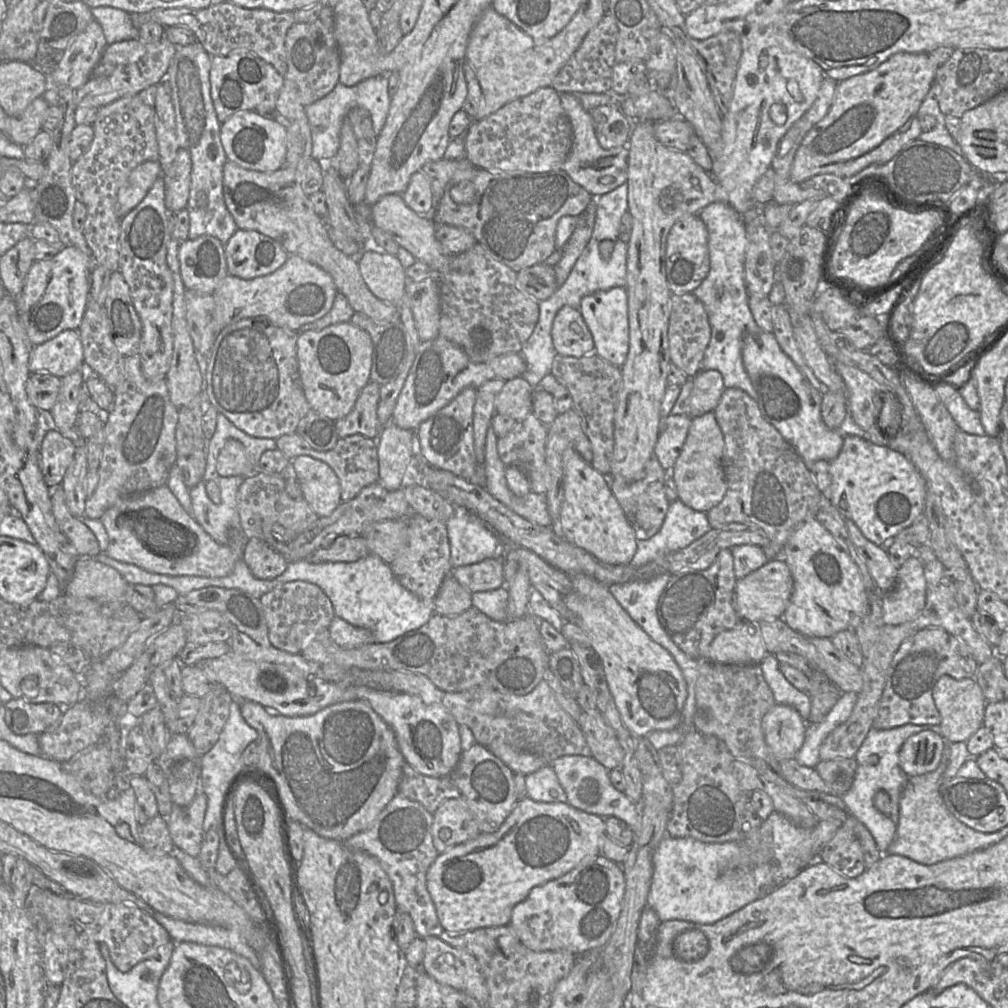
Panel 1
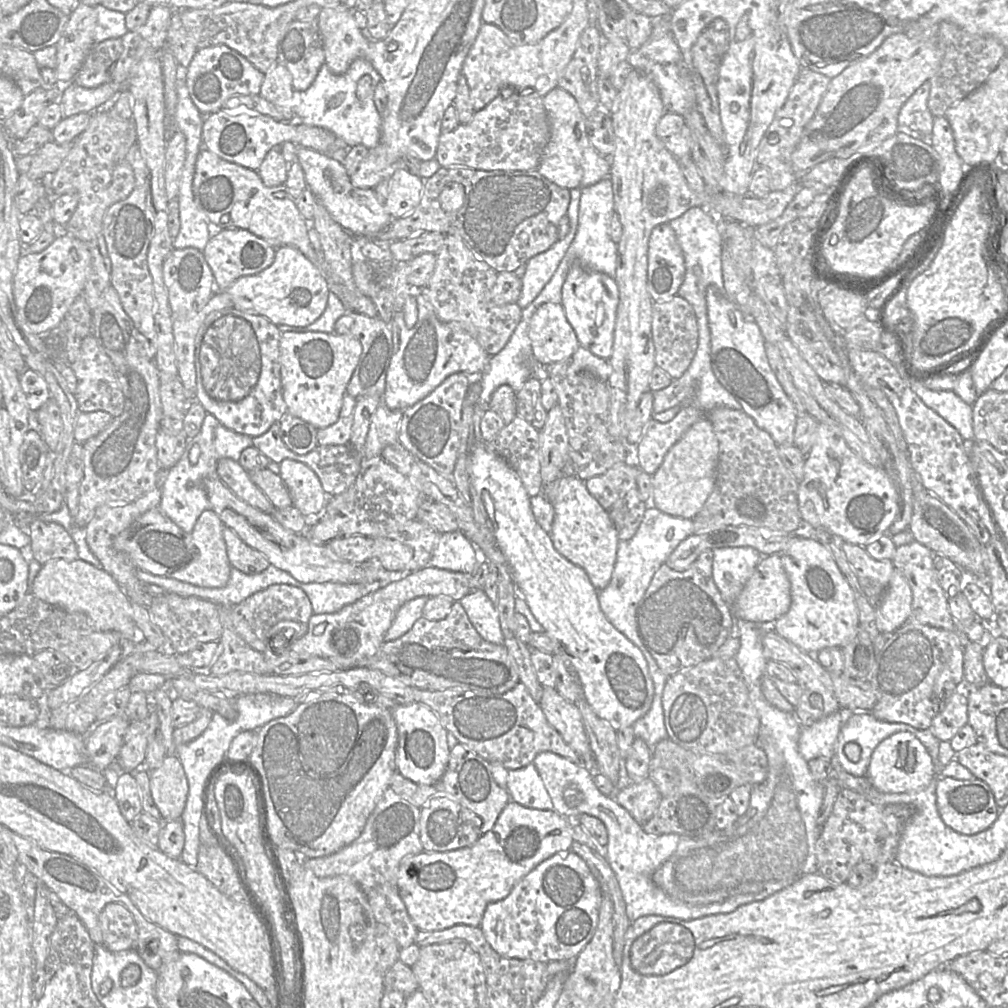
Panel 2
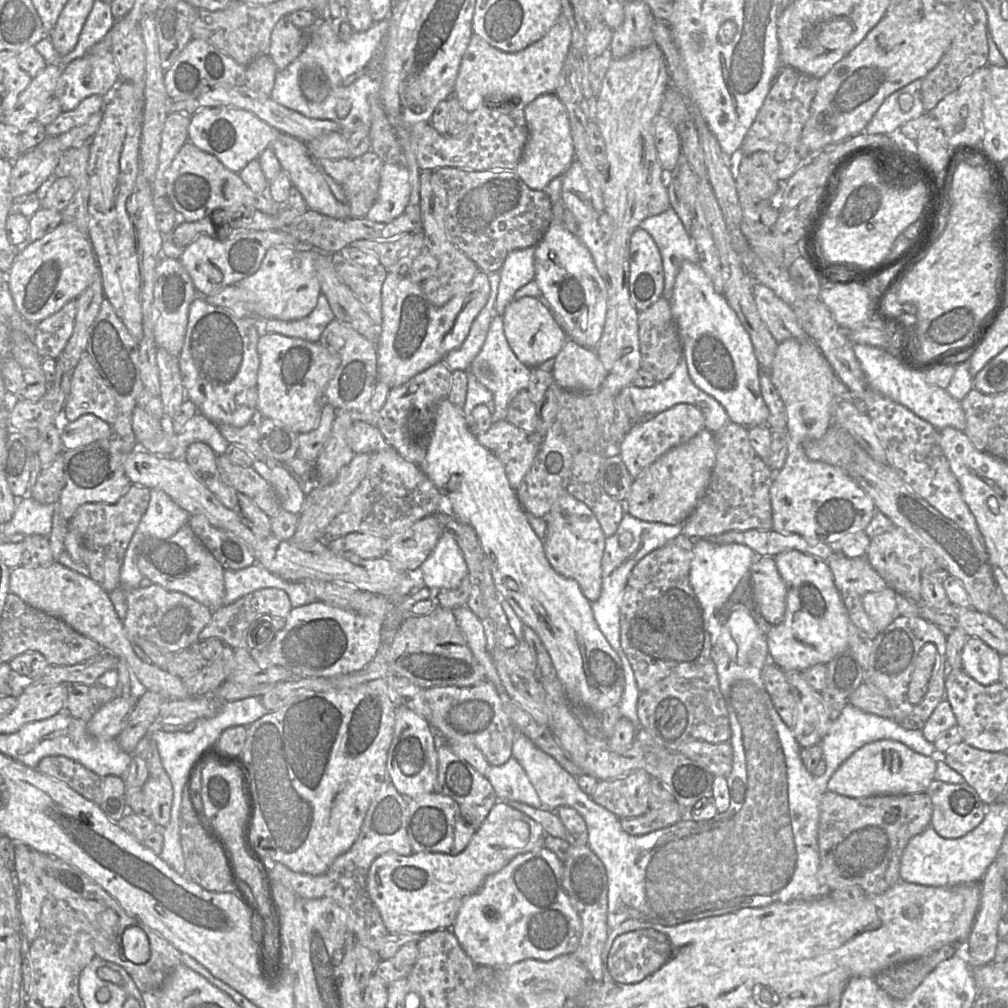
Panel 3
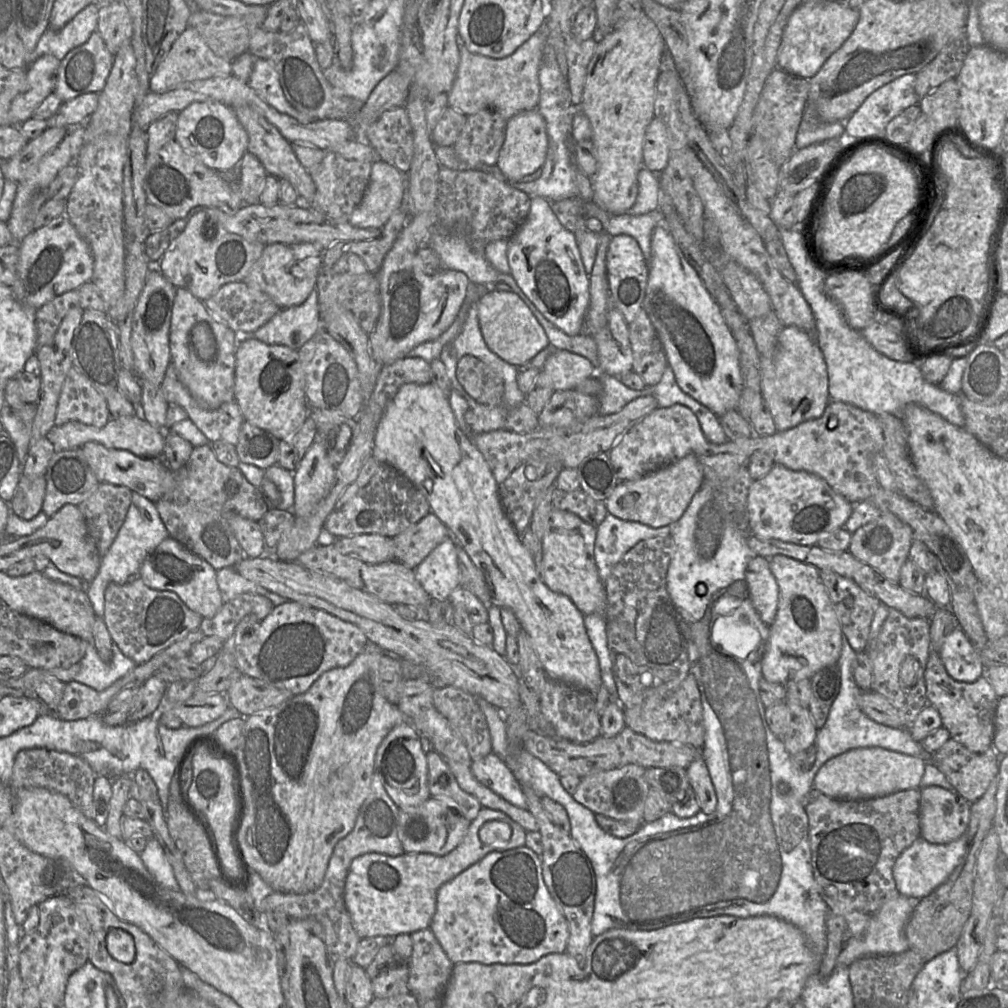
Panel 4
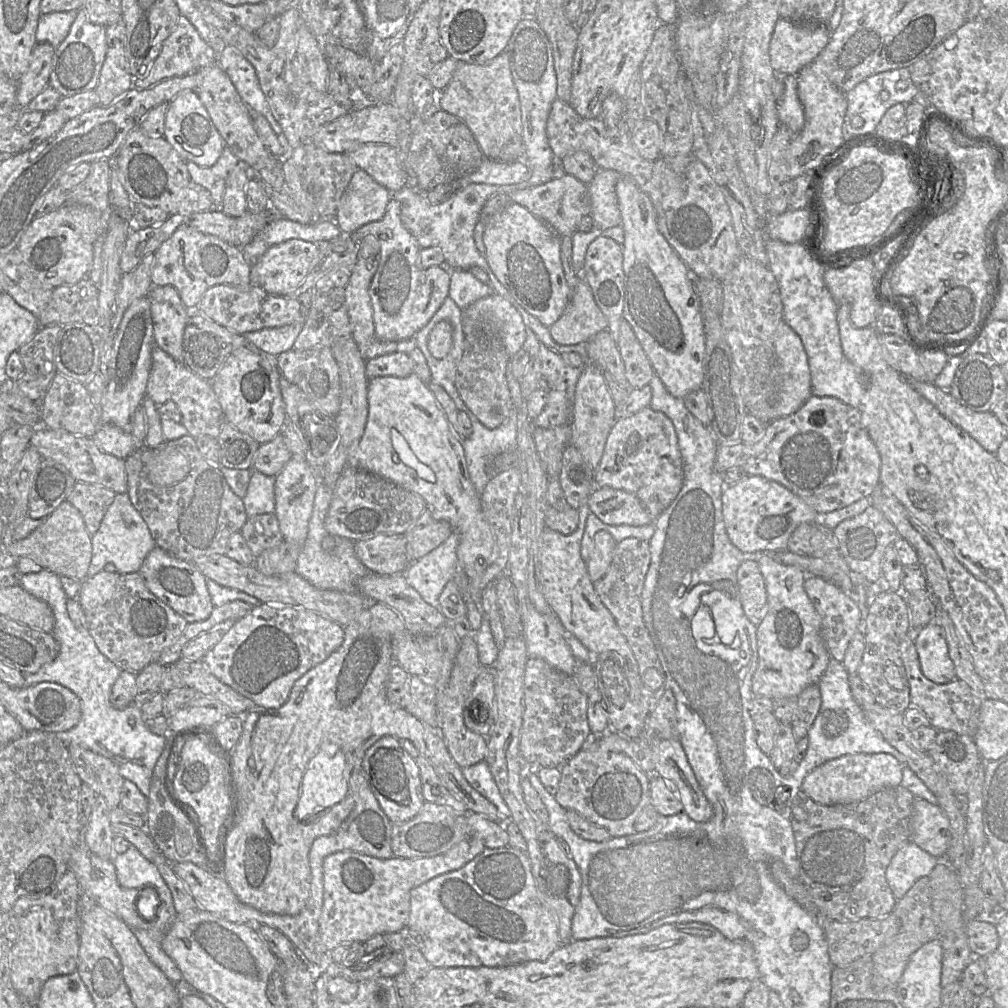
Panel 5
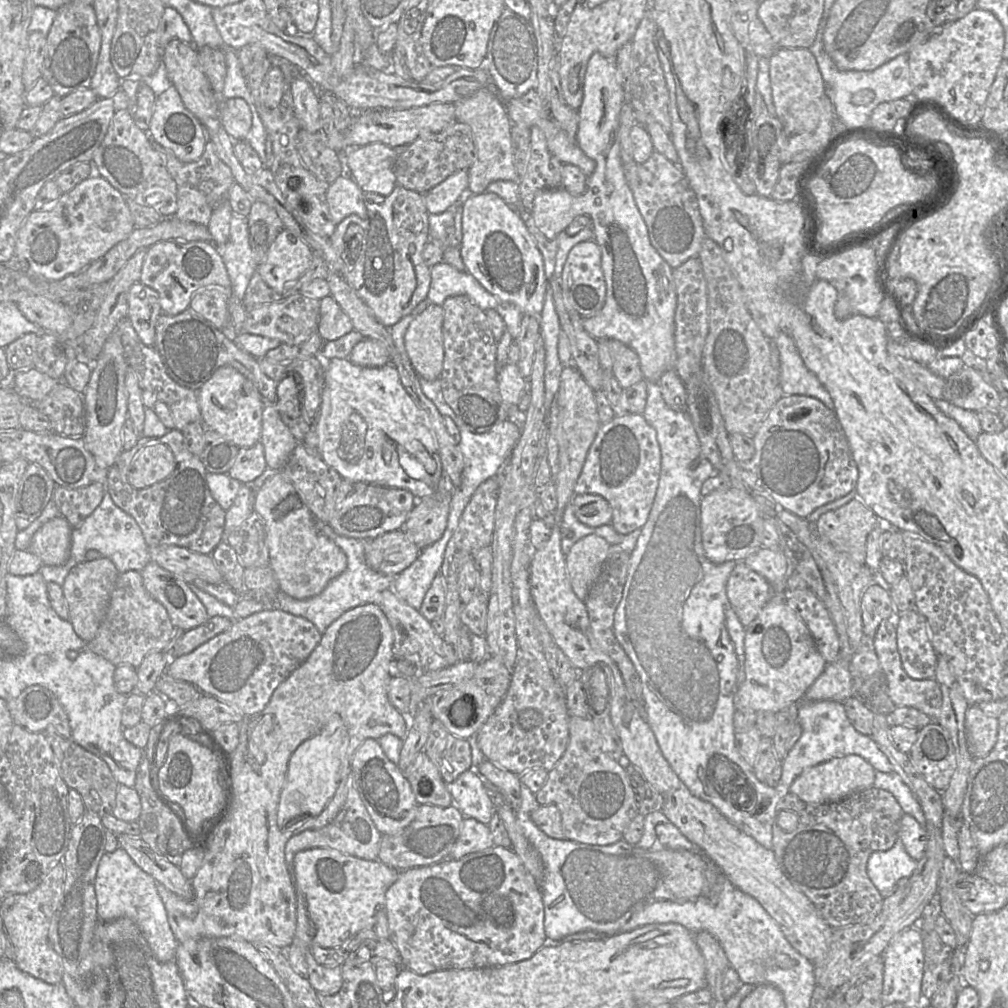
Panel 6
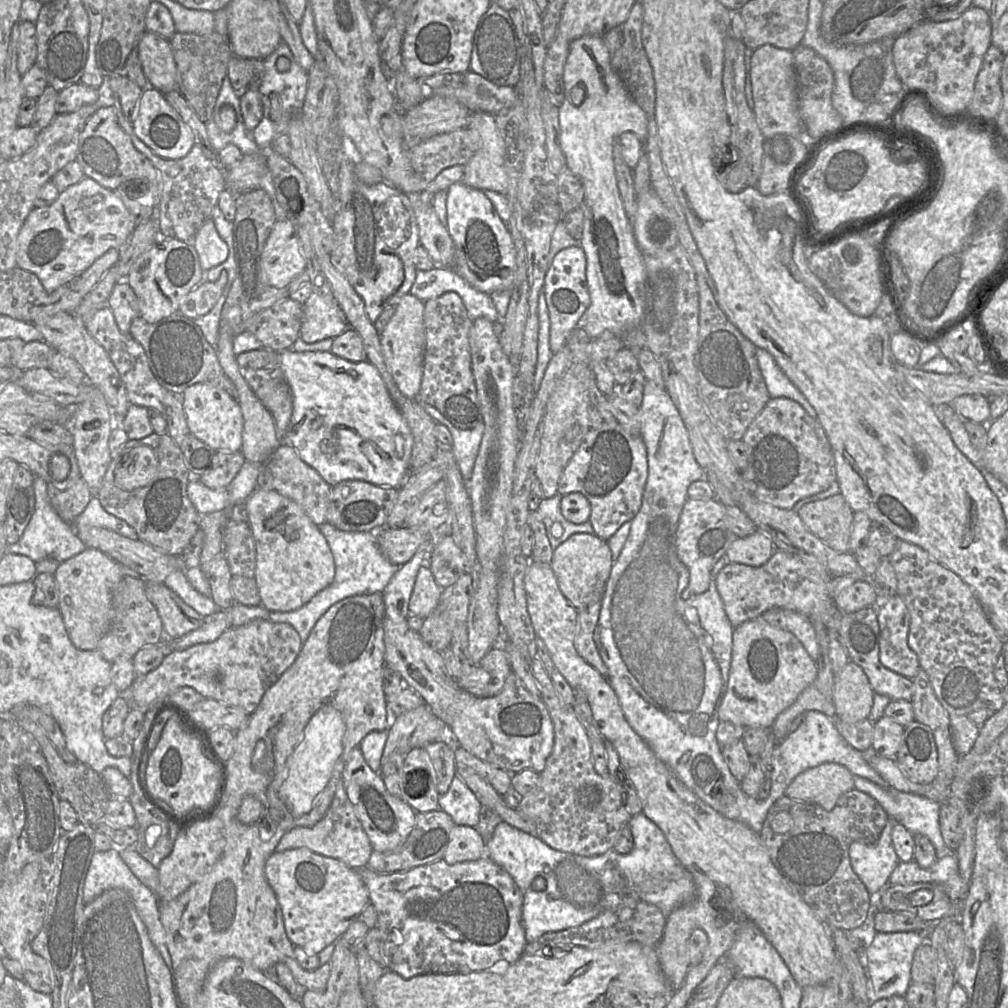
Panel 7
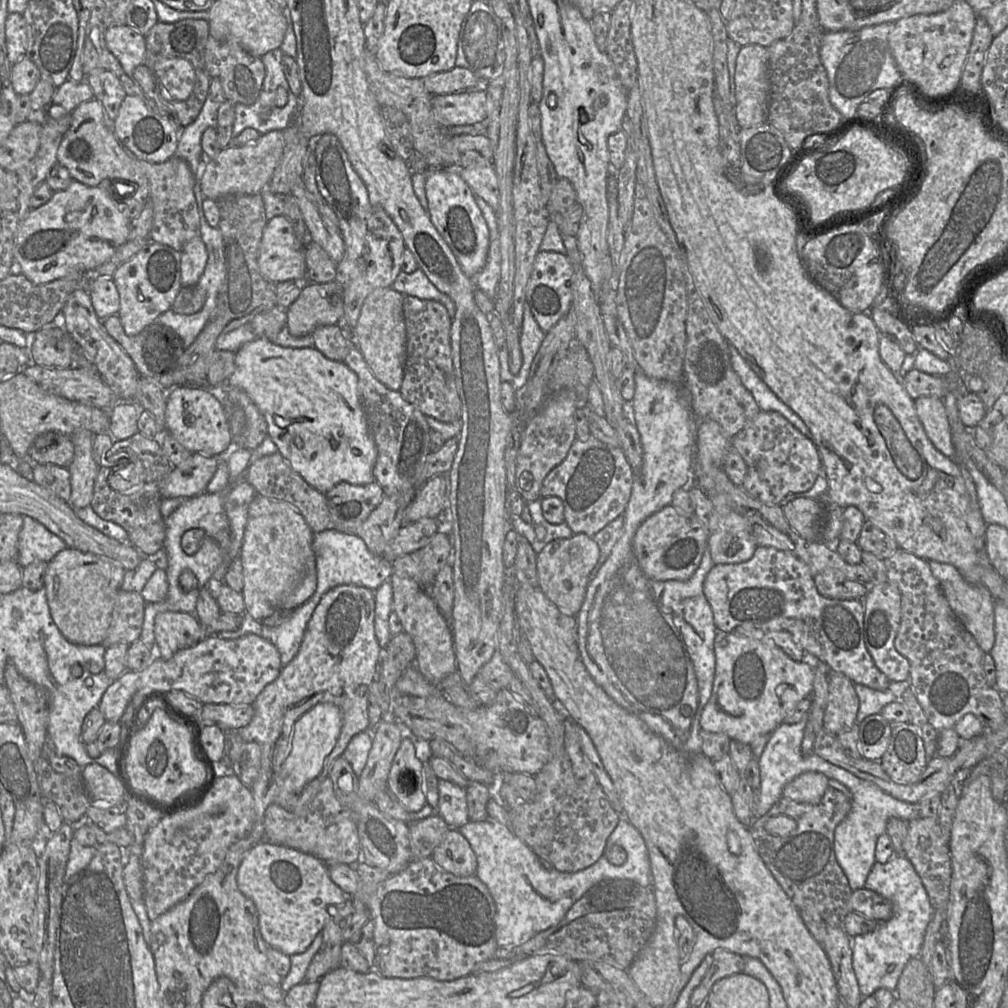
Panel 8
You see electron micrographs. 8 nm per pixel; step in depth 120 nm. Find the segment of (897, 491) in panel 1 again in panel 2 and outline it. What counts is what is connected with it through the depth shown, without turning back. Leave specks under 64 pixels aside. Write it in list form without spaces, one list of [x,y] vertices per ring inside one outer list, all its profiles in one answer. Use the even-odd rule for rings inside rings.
[[[819,422],[816,440],[806,455],[804,475],[798,487],[798,505],[803,524],[827,530],[863,547],[887,535],[900,510],[897,490],[886,471],[867,463],[848,446],[837,427],[823,422]]]

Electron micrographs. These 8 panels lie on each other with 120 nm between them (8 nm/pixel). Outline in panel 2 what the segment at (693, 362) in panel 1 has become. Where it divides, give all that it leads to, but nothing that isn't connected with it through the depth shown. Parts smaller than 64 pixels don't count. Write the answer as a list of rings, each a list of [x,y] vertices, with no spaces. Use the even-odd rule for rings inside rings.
[[[681,296],[653,306],[652,336],[655,345],[656,366],[673,379],[680,378],[690,366],[699,344],[699,325],[694,307]]]

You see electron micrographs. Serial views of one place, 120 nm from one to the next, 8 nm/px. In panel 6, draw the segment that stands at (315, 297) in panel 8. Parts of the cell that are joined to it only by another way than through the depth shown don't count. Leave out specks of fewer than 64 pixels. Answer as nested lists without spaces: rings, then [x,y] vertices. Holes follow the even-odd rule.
[[[332,296],[320,299],[317,332],[325,342],[339,339],[353,328],[350,317]]]

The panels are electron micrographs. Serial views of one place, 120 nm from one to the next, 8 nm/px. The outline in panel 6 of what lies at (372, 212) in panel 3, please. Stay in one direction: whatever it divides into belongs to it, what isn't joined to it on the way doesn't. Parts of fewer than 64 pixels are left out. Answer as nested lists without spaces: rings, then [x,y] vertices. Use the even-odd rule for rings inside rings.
[[[342,175],[329,185],[326,200],[333,223],[337,225],[352,214],[365,217],[364,194],[350,175]]]

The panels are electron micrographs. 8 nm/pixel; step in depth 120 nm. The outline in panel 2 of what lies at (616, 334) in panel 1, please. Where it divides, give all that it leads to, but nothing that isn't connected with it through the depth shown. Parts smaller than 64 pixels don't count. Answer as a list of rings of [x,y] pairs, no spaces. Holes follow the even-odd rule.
[[[578,263],[570,265],[562,287],[561,305],[581,346],[607,361],[613,352],[618,304],[619,288],[614,278]]]

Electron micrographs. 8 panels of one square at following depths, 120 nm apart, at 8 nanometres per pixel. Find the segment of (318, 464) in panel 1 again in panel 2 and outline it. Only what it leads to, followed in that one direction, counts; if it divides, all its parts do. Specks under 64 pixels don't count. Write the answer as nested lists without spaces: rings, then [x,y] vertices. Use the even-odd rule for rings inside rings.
[[[286,459],[280,463],[279,476],[291,495],[292,506],[303,516],[315,519],[323,513],[329,496],[311,468],[304,463]]]

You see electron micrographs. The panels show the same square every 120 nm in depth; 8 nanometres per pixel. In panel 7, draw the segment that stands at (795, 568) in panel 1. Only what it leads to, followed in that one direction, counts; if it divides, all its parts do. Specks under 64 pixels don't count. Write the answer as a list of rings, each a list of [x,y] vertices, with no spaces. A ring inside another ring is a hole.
[[[756,532],[733,542],[725,556],[731,563],[759,567],[764,565],[775,551],[772,540],[761,532]],[[763,616],[734,628],[732,658],[727,687],[718,707],[721,722],[731,722],[745,728],[771,728],[774,721],[814,683],[818,665],[801,642],[790,632],[770,625]]]

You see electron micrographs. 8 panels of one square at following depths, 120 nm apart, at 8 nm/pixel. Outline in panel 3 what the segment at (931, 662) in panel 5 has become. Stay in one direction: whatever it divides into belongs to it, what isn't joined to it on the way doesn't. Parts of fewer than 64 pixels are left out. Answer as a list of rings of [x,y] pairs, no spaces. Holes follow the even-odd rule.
[[[970,637],[961,654],[962,670],[982,685],[997,683],[1000,679],[1001,657],[982,640]]]

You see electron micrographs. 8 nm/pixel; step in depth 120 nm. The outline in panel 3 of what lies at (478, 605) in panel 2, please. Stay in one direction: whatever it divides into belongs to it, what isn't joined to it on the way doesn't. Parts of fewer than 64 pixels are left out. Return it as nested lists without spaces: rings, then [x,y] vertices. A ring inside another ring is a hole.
[[[465,604],[454,610],[457,623],[463,631],[468,645],[478,662],[484,667],[489,682],[500,686],[500,680],[487,649],[487,639],[483,621],[479,619]]]

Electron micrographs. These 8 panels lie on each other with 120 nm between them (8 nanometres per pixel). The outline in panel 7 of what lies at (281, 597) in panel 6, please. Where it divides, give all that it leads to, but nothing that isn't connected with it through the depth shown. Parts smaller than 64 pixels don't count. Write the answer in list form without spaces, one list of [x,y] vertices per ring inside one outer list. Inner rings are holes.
[[[328,522],[318,528],[325,537],[333,555],[335,576],[332,583],[317,593],[304,606],[294,611],[271,612],[262,605],[246,606],[240,603],[233,603],[227,610],[231,627],[240,627],[257,619],[269,620],[274,623],[286,623],[298,632],[304,644],[317,621],[337,602],[352,596],[381,594],[383,592],[398,567],[384,556],[376,534],[342,531]]]

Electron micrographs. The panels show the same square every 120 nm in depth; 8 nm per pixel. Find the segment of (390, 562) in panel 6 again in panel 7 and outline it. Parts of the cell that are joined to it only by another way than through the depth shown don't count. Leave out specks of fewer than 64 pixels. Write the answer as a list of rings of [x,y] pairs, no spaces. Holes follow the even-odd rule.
[[[402,526],[382,528],[377,532],[380,549],[394,565],[400,567],[410,561],[419,548],[431,537],[430,533]]]

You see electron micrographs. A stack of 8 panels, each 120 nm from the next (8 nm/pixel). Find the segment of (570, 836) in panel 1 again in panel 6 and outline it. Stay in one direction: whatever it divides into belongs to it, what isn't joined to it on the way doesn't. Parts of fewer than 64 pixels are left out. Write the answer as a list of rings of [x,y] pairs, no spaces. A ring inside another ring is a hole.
[[[464,818],[460,835],[447,859],[460,860],[472,853],[494,846],[491,832],[486,824],[473,818]],[[313,848],[297,852],[291,864],[297,893],[297,928],[292,944],[282,949],[293,970],[306,977],[307,956],[313,947],[343,948],[358,933],[373,929],[379,914],[385,912],[386,893],[398,879],[400,871],[378,860],[367,861],[330,848]]]

